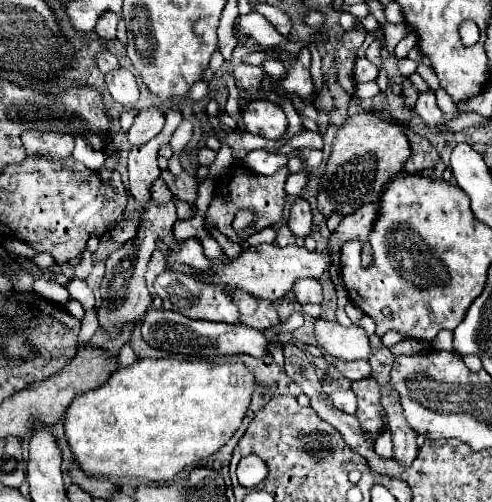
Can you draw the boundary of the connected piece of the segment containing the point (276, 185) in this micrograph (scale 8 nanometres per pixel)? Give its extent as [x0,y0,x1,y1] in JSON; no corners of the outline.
[207,166,289,244]

